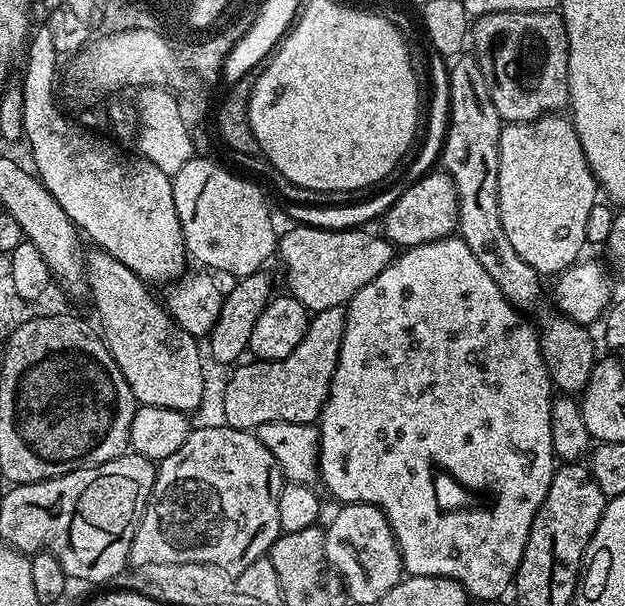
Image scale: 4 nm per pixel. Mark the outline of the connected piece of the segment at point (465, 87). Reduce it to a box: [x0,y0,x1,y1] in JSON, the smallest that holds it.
[441,58,543,310]

